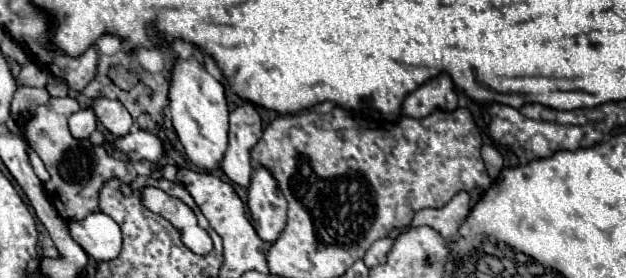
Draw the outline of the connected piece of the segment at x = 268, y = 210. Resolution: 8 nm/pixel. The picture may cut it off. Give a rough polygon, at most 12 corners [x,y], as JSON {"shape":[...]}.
{"shape":[[263,166],[247,206],[257,236],[273,244],[287,224],[287,200]]}

